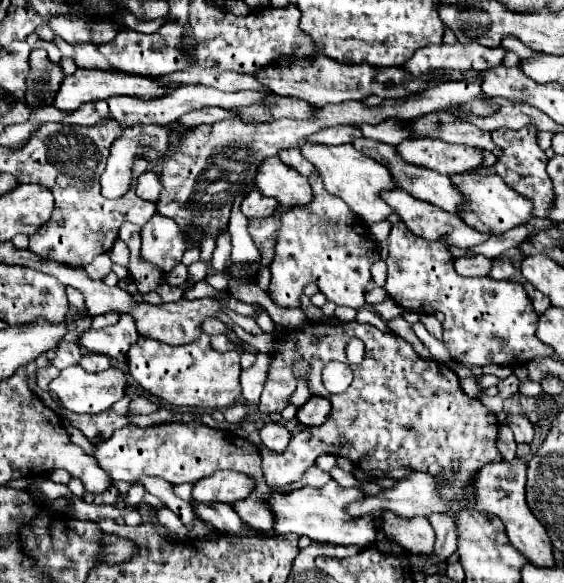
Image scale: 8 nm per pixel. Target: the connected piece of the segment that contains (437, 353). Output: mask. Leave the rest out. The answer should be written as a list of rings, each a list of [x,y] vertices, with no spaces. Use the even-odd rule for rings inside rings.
[[[417,322],[413,324],[413,332],[417,334],[417,338],[427,346],[430,354],[436,359],[438,363],[449,365],[453,362],[449,351],[444,346],[441,340],[433,338],[427,331],[427,328],[423,326],[423,322]]]

